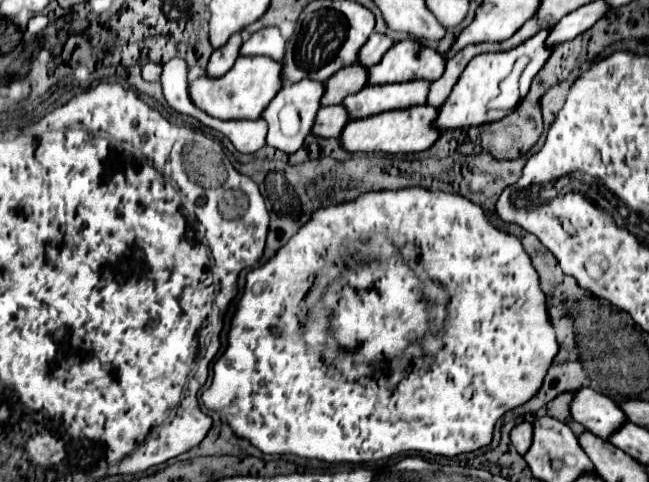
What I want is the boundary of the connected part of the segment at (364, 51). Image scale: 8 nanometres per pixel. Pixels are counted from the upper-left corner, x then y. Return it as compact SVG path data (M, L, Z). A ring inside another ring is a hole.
M372 33L370 39L364 43L364 47L358 51L358 65L362 67L372 67L376 63L380 63L382 55L390 49L392 45L392 39L386 37L386 35L380 35L380 33Z

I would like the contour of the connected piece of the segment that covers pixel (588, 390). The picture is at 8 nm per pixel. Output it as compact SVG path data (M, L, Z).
M582 387L572 393L570 415L574 421L602 439L608 439L608 435L616 431L620 423L626 423L626 415L618 409L618 405L592 387Z

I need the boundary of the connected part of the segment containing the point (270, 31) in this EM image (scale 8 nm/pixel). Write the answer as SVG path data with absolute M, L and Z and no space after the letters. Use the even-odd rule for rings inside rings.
M264 27L250 35L248 41L242 43L240 55L244 57L270 57L274 61L280 61L284 57L284 43L286 39L280 35L278 27Z

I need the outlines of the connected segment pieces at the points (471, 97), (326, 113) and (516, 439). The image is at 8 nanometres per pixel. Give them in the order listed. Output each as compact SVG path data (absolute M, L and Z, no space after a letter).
M540 31L538 35L534 35L532 39L524 41L522 45L510 49L510 51L502 51L502 53L488 53L488 55L478 55L474 57L468 67L462 71L460 79L456 81L454 89L450 91L448 99L440 105L438 109L438 117L432 121L432 127L440 129L440 131L452 131L452 129L470 129L470 127L478 127L478 125L484 125L484 123L494 123L494 121L500 121L502 117L506 117L508 113L512 113L512 109L494 109L490 107L490 99L496 97L500 93L498 89L498 83L500 79L504 79L514 61L520 59L520 57L528 57L528 65L524 67L522 71L522 97L528 93L528 87L536 75L536 71L540 71L540 67L546 63L548 55L552 53L550 49L544 47L544 39L546 39L548 31Z
M336 105L336 107L322 107L316 115L314 127L312 127L312 135L322 137L322 139L330 139L330 137L338 137L344 123L348 121L348 115L344 111L344 107Z
M520 423L510 431L510 443L516 447L516 451L520 455L524 455L524 451L528 451L532 441L532 425L530 423Z

